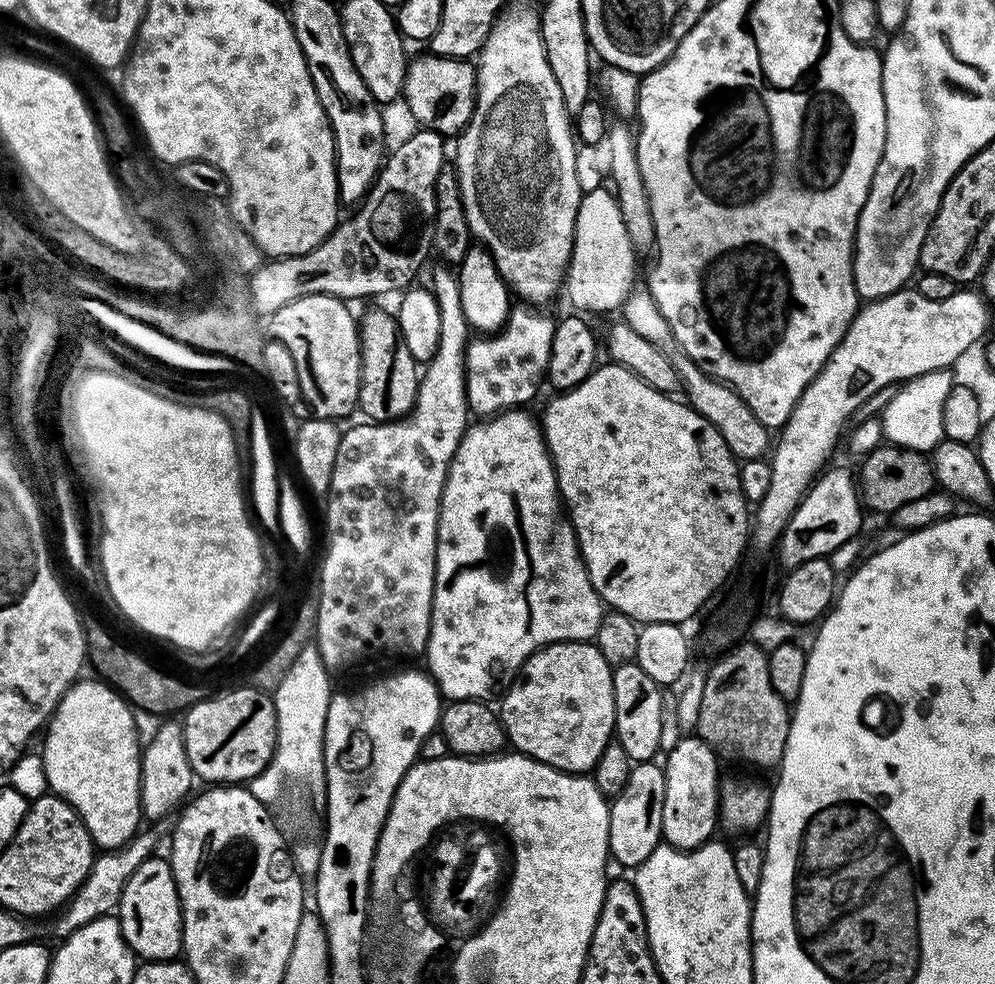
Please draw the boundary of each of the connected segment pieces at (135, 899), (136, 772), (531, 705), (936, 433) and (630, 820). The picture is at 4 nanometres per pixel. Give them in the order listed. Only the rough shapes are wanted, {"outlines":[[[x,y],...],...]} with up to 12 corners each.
{"outlines":[[[138,866],[120,929],[141,961],[176,960],[174,874]],[[81,679],[47,725],[48,787],[104,850],[141,827],[133,709]],[[540,648],[498,707],[509,745],[588,774],[613,743],[613,665]],[[948,370],[915,376],[882,413],[889,445],[931,453],[945,439]],[[636,762],[608,810],[610,856],[633,870],[662,842],[664,769]]]}

